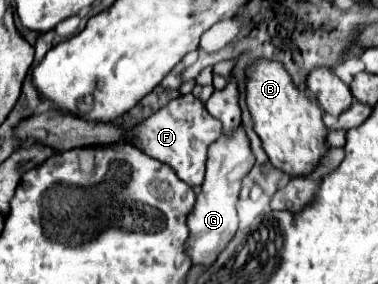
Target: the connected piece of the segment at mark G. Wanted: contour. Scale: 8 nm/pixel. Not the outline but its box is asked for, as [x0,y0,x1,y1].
[188,126,256,268]

